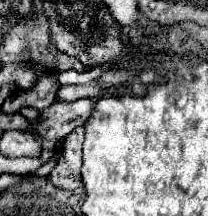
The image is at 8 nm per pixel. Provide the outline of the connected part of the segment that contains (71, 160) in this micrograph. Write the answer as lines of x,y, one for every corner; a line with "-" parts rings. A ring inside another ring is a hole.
79,126
71,134
67,134
61,142
61,158
57,160
53,172
47,176
59,190
81,190
81,144
83,144
85,128

